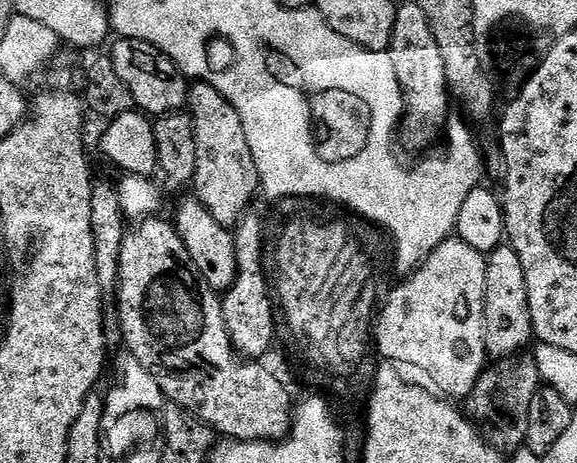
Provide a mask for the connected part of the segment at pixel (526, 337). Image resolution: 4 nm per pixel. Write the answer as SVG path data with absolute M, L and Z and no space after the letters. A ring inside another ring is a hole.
M508 245L488 252L485 268L485 354L493 361L510 359L512 355L522 354L533 339L531 309L527 301L527 276L523 274L519 253Z

